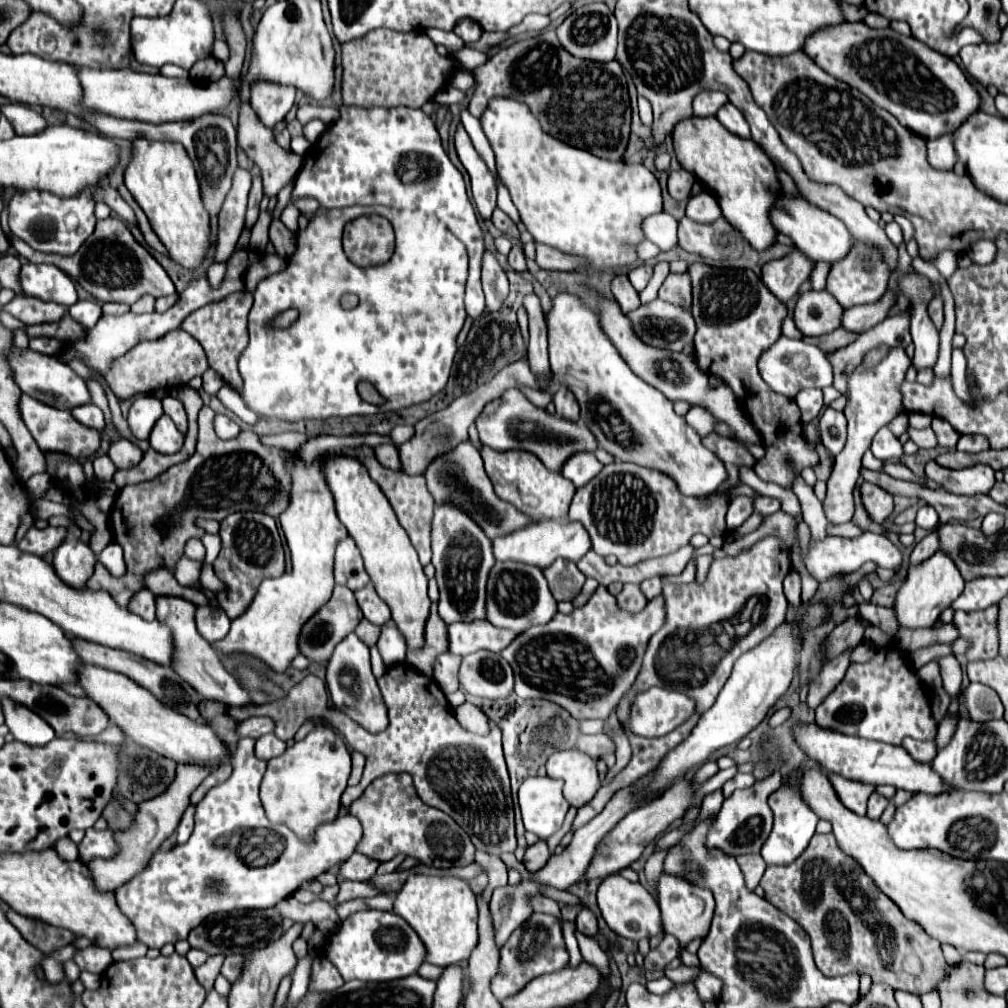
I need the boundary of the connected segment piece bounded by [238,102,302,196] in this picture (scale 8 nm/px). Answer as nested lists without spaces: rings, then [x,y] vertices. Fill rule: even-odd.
[[[242,102],[240,104],[240,116],[238,116],[238,146],[246,152],[246,156],[260,168],[262,172],[262,180],[264,180],[264,192],[268,196],[278,194],[288,182],[292,182],[302,166],[302,156],[298,154],[288,154],[286,150],[282,150],[274,138],[274,130],[266,128],[260,118],[256,116],[256,112],[252,110],[250,102]]]

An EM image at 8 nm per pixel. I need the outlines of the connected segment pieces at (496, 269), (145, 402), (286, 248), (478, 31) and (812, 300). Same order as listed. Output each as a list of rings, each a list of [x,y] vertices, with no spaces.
[[[490,252],[484,254],[484,262],[482,262],[482,286],[486,294],[488,312],[500,310],[500,306],[508,296],[508,278],[500,268],[498,260]]]
[[[138,396],[128,412],[128,426],[136,440],[148,440],[152,426],[162,416],[162,402],[158,398]]]
[[[272,220],[270,224],[270,242],[282,258],[290,258],[294,254],[294,234],[280,220]]]
[[[462,18],[454,30],[452,30],[456,36],[460,36],[464,40],[464,44],[470,44],[470,42],[478,42],[480,36],[482,36],[482,28],[478,22],[470,20],[470,18]]]
[[[810,290],[800,296],[794,310],[794,322],[804,336],[822,336],[840,326],[842,312],[844,308],[832,294],[826,290]]]

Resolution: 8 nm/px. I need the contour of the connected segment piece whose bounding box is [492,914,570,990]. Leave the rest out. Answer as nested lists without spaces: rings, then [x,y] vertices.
[[[532,914],[522,926],[512,932],[508,942],[504,944],[500,958],[500,974],[492,980],[492,990],[494,984],[512,984],[522,982],[526,978],[538,978],[544,972],[556,972],[568,964],[568,958],[570,956],[564,946],[560,920],[550,914]]]

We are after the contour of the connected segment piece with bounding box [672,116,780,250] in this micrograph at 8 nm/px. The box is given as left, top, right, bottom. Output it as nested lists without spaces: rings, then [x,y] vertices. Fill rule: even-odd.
[[[690,116],[680,120],[672,130],[672,140],[680,166],[692,172],[704,188],[716,196],[726,222],[730,222],[752,248],[768,248],[776,240],[776,228],[768,218],[768,208],[776,200],[780,184],[774,176],[776,168],[764,150],[760,150],[756,142],[742,140],[728,132],[720,122],[716,122],[716,116]]]

